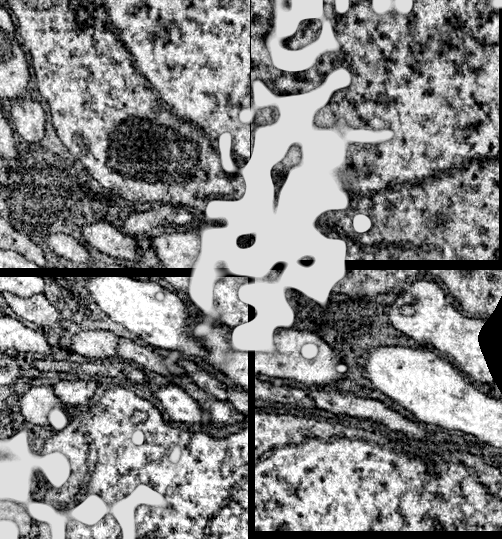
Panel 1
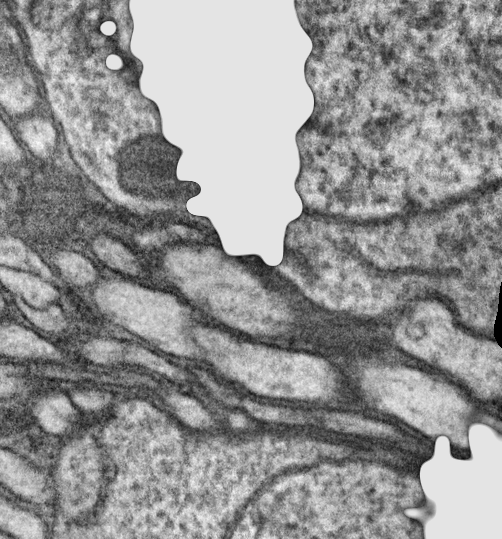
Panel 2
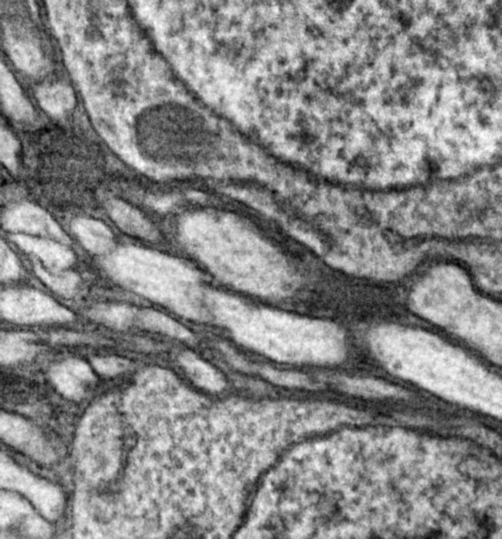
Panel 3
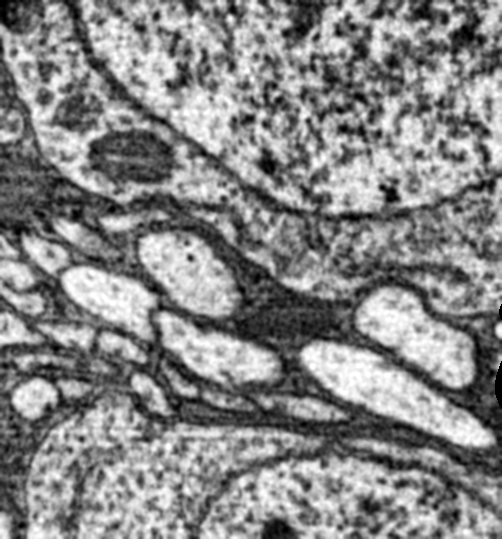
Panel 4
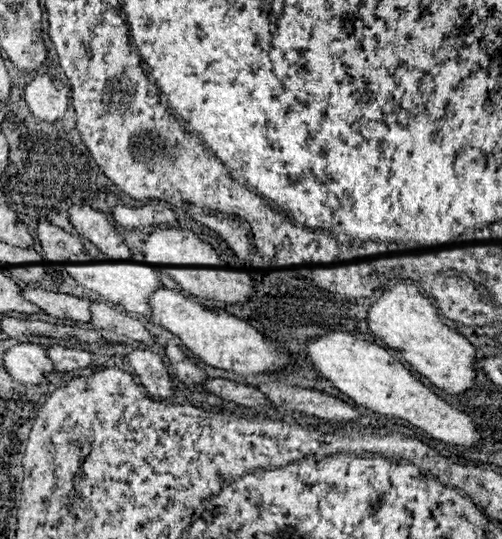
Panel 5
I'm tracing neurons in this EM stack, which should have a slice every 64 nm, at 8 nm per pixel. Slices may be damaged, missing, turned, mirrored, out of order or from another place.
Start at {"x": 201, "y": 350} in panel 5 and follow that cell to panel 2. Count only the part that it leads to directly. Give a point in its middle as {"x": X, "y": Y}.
{"x": 266, "y": 372}

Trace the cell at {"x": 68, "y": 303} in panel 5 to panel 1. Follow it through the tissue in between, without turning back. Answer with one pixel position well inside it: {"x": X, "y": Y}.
{"x": 88, "y": 344}

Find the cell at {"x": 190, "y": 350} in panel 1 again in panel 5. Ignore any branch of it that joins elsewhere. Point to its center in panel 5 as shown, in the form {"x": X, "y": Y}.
{"x": 119, "y": 278}

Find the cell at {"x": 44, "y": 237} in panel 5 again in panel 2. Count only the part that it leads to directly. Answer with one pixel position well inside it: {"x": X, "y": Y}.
{"x": 78, "y": 269}

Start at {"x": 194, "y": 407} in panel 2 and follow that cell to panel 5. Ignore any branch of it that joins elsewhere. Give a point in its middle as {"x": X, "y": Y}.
{"x": 152, "y": 374}

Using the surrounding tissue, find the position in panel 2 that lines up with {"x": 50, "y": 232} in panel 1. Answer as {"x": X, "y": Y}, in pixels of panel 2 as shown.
{"x": 64, "y": 252}

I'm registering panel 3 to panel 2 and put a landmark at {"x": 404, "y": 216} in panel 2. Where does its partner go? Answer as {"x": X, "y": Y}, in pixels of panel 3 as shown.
{"x": 423, "y": 182}

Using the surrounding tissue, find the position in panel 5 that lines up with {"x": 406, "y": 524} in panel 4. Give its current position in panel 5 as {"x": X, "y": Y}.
{"x": 397, "y": 523}

